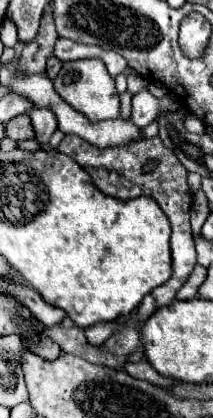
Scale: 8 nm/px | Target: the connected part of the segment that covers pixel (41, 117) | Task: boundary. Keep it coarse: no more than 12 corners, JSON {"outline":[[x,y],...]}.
{"outline":[[30,109],[34,139],[48,145],[56,119],[48,109]]}

